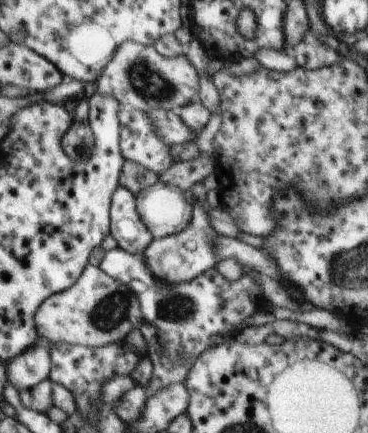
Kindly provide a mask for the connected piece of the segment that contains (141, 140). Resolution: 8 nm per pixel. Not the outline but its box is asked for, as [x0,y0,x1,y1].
[119,107,174,175]

